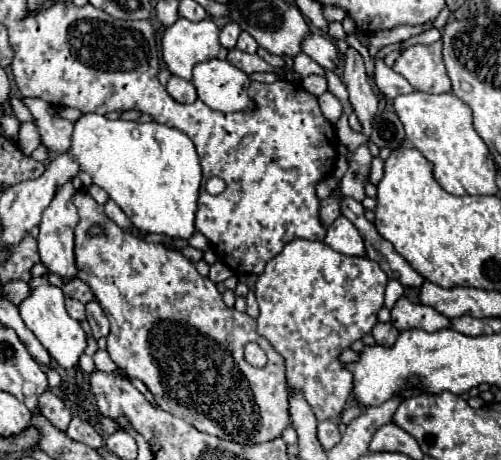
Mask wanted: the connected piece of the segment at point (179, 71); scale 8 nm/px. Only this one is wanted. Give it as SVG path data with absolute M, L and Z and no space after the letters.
M180 17L162 35L162 59L172 75L192 79L196 63L210 61L220 53L218 25L208 17L198 23Z

